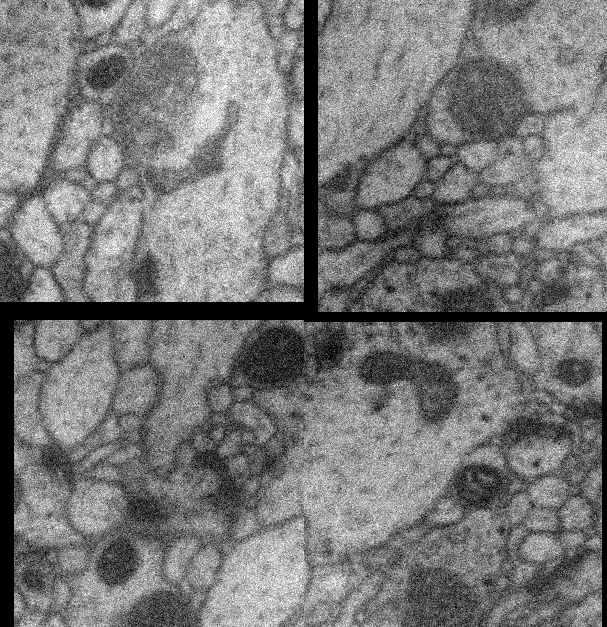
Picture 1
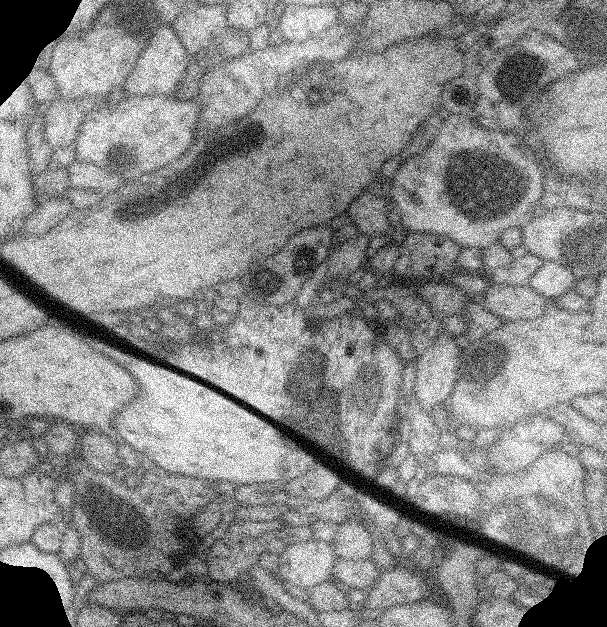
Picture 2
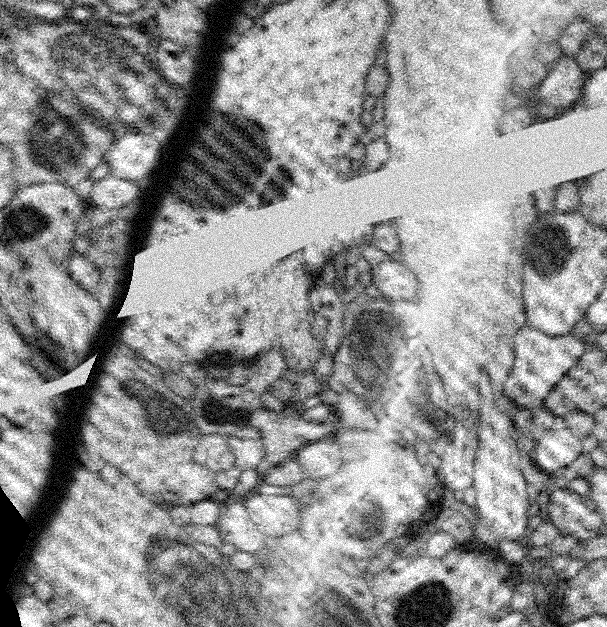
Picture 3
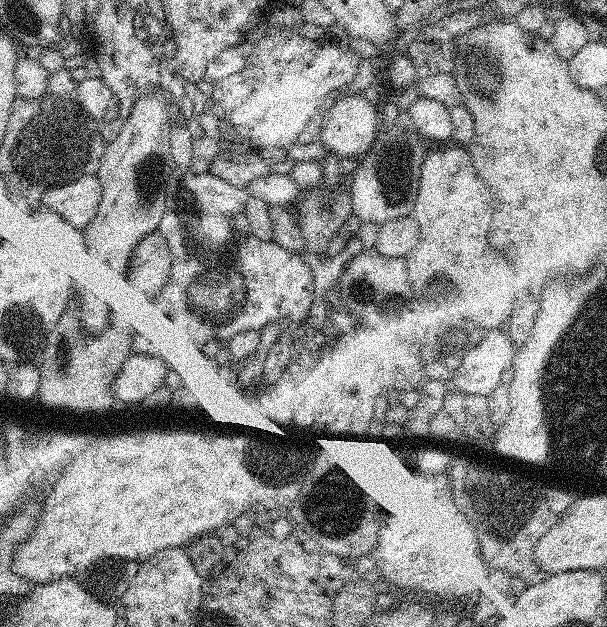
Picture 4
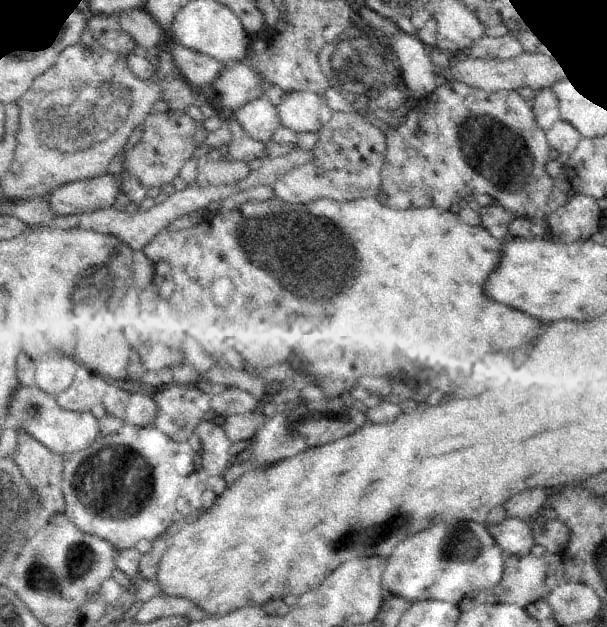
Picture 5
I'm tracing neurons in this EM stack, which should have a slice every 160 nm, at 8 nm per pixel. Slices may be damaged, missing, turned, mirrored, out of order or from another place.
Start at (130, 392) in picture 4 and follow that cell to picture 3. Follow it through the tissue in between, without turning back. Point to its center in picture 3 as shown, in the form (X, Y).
(392, 279)

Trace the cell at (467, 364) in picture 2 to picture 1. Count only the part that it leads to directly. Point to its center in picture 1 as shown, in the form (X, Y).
(589, 161)

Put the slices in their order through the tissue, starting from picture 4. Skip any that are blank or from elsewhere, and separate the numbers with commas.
4, 3, 5, 2, 1

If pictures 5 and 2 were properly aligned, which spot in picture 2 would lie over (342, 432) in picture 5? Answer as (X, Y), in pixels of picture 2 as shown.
(264, 262)

